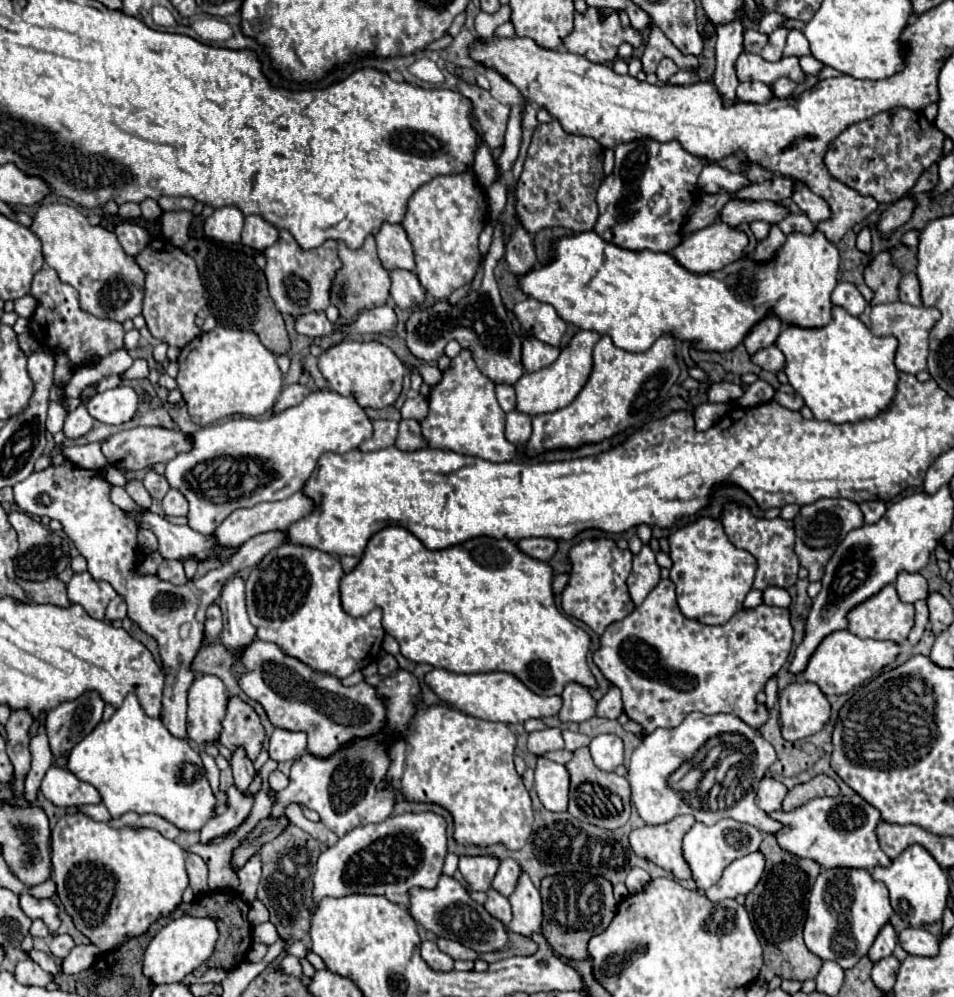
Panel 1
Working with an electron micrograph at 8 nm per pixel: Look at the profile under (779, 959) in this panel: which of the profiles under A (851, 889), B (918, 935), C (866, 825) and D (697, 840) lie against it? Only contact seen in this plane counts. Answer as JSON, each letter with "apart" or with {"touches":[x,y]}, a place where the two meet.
{"A":{"touches":[805,920]},"B":"apart","C":{"touches":[795,854]},"D":{"touches":[761,842]}}

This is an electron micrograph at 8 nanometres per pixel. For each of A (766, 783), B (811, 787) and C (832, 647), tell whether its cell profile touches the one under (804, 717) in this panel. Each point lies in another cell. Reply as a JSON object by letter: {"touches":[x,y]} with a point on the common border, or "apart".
{"A":"apart","B":"apart","C":{"touches":[817,685]}}

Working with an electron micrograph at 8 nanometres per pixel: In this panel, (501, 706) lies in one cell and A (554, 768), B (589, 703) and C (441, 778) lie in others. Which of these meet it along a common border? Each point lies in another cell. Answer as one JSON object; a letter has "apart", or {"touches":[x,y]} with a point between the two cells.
{"A":"apart","B":{"touches":[561,706]},"C":{"touches":[478,717]}}

